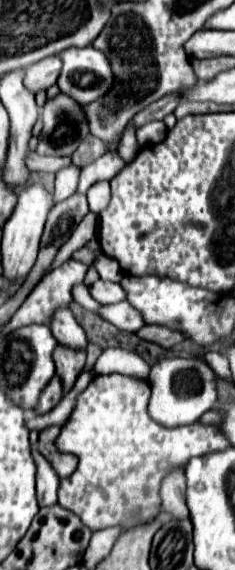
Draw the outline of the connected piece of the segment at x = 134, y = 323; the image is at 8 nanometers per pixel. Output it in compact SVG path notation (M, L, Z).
M120 301L120 303L114 303L114 305L102 305L98 309L98 315L102 319L106 319L108 323L116 325L122 331L136 333L140 327L144 327L144 321L140 319L140 313L128 301Z

